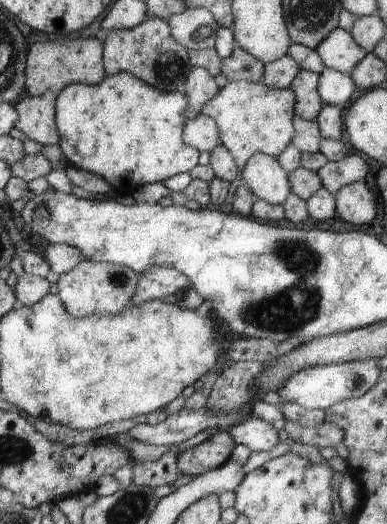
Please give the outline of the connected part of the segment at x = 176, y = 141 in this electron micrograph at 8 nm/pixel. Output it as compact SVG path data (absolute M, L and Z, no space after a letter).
M131 72L106 76L97 85L74 83L57 93L57 128L61 136L58 144L69 165L102 177L119 193L131 194L137 187L163 182L197 165L199 151L182 138L187 106L189 100L184 92L163 91Z

